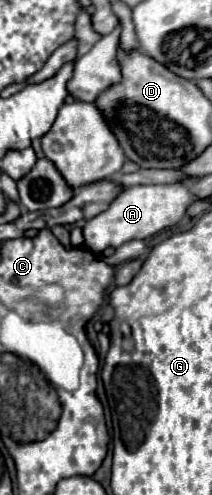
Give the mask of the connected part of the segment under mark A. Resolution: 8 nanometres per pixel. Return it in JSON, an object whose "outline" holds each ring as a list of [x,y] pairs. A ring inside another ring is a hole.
{"outline":[[[183,183],[175,185],[135,185],[135,187],[125,187],[117,199],[109,205],[107,211],[101,215],[89,219],[83,227],[85,235],[85,245],[93,253],[101,253],[107,247],[119,247],[131,239],[147,239],[175,223],[179,223],[187,207],[193,203],[193,193]]]}

